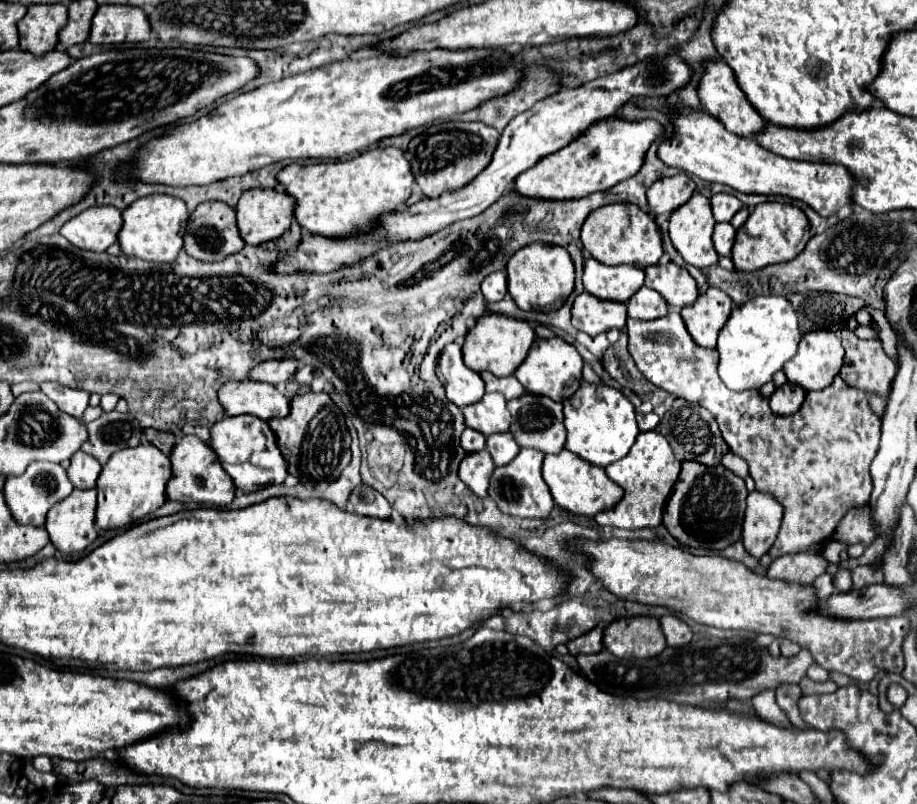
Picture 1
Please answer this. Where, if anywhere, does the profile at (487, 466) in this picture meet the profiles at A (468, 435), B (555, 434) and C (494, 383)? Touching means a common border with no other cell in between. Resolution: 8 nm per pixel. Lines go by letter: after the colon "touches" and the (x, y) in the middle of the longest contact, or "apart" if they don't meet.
A: touches (476, 451)
B: apart
C: apart

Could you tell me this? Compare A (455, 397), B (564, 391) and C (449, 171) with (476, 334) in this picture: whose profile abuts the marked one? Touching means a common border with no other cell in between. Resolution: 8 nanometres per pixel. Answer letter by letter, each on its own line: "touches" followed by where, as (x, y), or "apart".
A: touches (466, 364)
B: touches (526, 355)
C: apart

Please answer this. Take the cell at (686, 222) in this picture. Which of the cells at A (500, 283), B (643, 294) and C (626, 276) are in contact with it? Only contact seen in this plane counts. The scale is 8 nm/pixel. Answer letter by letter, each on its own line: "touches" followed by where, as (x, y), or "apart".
A: apart
B: apart
C: apart

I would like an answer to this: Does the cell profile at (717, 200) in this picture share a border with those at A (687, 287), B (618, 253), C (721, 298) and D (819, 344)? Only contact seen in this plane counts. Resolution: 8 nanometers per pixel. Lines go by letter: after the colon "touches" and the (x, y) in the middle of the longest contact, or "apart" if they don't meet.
A: apart
B: apart
C: apart
D: apart

